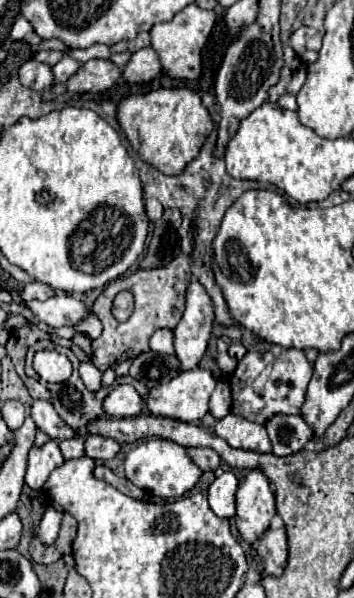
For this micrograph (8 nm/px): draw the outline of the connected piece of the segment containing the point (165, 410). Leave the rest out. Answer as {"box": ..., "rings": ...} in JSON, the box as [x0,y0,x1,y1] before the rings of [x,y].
{"box":[146,367,216,423],"rings":[[[200,367],[190,369],[190,371],[182,371],[176,379],[150,389],[150,393],[146,397],[146,407],[152,415],[172,417],[172,419],[180,419],[186,423],[200,421],[208,413],[208,401],[210,401],[214,387],[216,387],[216,379],[212,377],[210,371],[200,369]]]}

